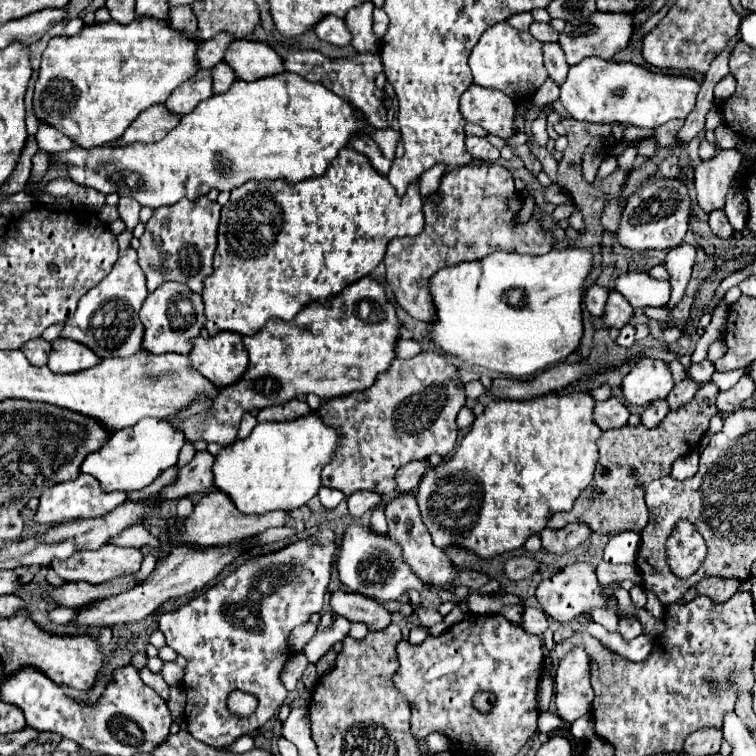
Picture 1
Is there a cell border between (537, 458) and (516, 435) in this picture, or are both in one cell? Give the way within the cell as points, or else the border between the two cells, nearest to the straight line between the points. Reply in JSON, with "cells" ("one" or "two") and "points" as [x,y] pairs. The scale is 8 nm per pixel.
{"cells":"one","points":[[539,447]]}

